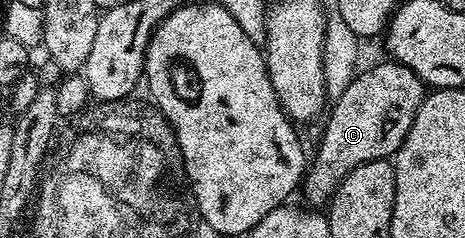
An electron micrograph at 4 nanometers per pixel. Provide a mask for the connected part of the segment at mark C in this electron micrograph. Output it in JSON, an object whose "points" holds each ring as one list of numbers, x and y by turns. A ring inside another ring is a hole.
{"points":[[383,59,380,65,371,65,367,70,356,72,355,78,341,91,341,95,334,98,329,112,326,114,327,121,322,122,323,134,321,143,313,154,313,160,306,166,306,176,302,180,301,194,311,207,323,207,330,202,335,194,335,189,353,171,353,167,361,167,361,163,370,161,385,161,394,158,395,152,401,147,409,127,413,127,413,119,421,107,425,96,423,80,409,67,405,67,394,59]]}

